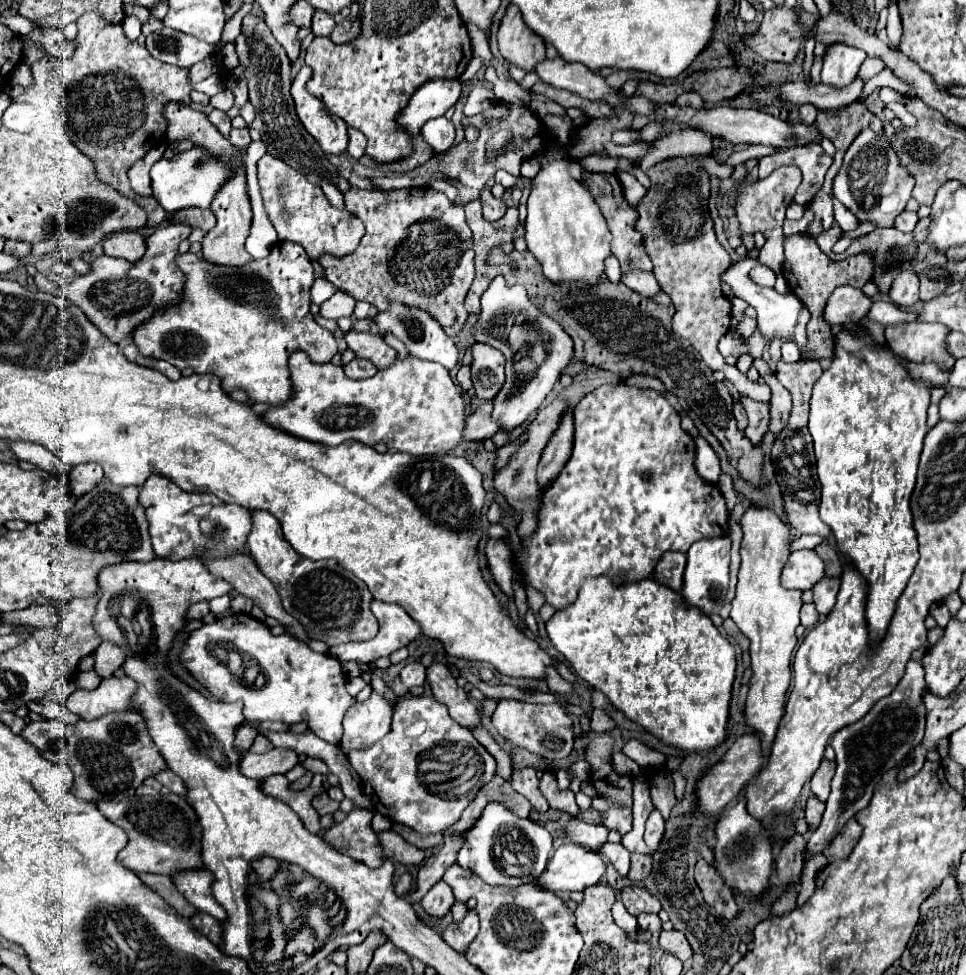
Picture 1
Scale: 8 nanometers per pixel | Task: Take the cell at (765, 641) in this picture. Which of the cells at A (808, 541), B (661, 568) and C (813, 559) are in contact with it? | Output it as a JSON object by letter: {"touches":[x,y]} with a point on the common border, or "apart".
{"A":{"touches":[789,544]},"B":"apart","C":{"touches":[780,577]}}

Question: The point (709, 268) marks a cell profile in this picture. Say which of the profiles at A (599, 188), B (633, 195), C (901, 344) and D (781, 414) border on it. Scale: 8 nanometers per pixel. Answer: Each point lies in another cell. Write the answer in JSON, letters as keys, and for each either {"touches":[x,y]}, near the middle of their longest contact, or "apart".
{"A":{"touches":[645,248]},"B":{"touches":[642,199]},"C":"apart","D":{"touches":[770,391]}}

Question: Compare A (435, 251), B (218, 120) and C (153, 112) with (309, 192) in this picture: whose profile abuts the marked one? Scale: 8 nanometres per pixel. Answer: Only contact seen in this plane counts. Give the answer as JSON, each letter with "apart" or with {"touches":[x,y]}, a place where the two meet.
{"A":{"touches":[358,241]},"B":"apart","C":"apart"}

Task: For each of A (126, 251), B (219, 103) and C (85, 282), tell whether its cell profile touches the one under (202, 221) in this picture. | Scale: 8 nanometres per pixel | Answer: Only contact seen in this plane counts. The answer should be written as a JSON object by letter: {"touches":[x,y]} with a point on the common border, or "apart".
{"A":"apart","B":"apart","C":{"touches":[181,222]}}

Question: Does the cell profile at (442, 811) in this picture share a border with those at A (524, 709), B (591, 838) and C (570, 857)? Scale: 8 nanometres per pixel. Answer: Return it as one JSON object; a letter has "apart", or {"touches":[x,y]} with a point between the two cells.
{"A":"apart","B":"apart","C":"apart"}

